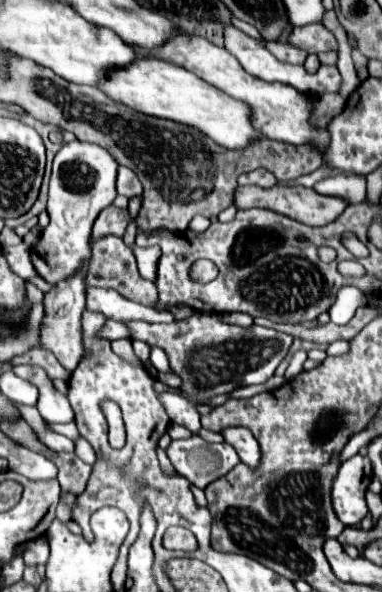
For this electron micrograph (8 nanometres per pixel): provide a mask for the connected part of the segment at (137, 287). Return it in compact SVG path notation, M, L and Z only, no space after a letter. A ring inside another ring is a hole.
M107 235L105 239L99 239L97 245L93 245L93 259L91 259L89 275L87 275L87 285L111 287L111 289L119 291L123 297L143 303L143 305L149 305L149 307L153 305L153 299L157 299L153 283L141 279L137 273L133 251L123 243L121 237L115 237L115 235Z

